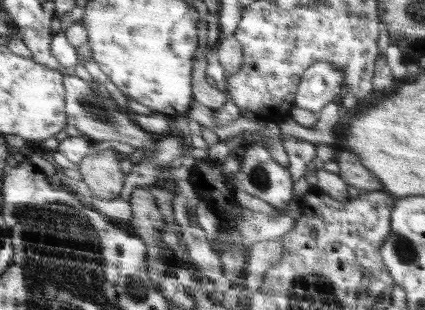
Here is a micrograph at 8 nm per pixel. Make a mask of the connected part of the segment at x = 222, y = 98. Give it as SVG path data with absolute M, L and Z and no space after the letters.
M199 49L195 51L193 64L194 100L216 111L221 106L225 106L231 96L229 92L224 93L206 81L205 68L207 68L206 53Z

